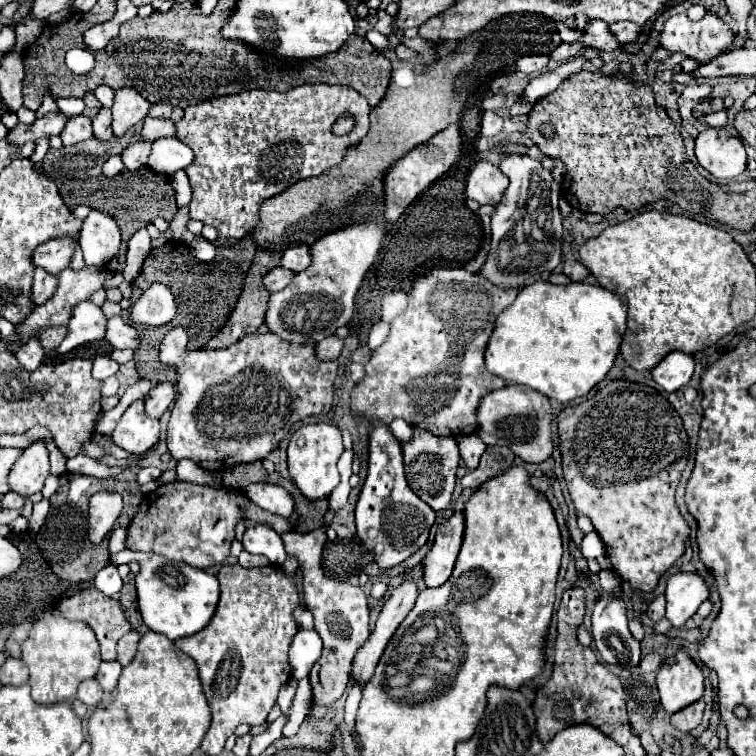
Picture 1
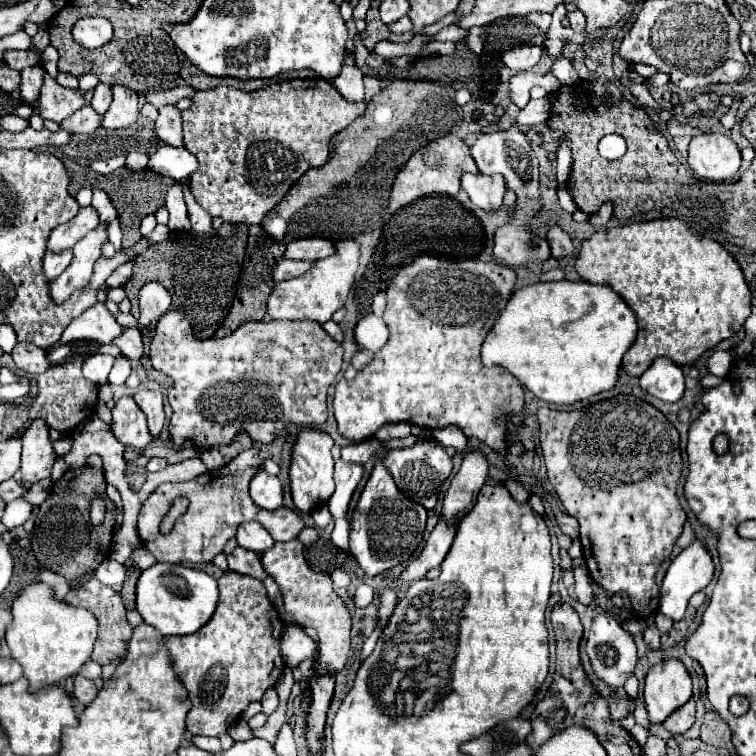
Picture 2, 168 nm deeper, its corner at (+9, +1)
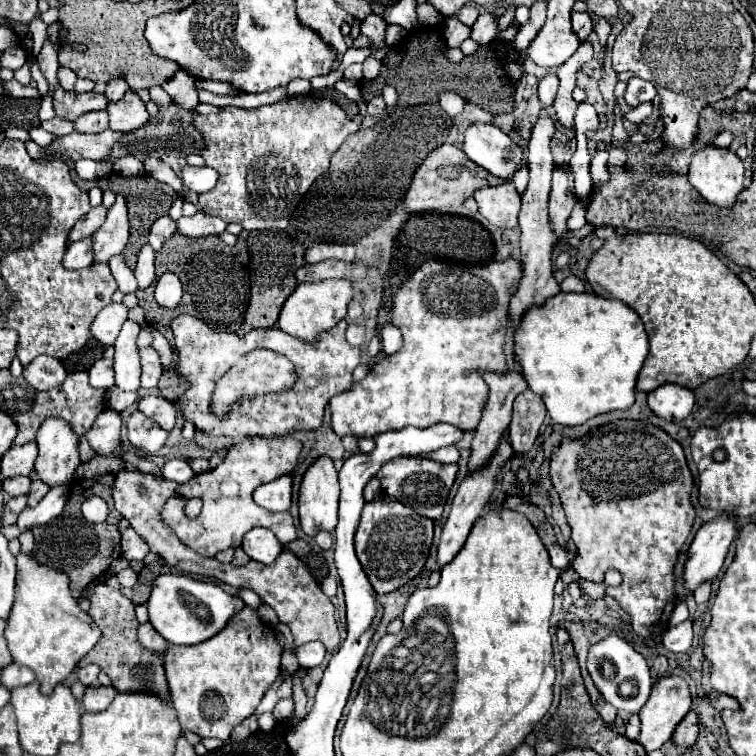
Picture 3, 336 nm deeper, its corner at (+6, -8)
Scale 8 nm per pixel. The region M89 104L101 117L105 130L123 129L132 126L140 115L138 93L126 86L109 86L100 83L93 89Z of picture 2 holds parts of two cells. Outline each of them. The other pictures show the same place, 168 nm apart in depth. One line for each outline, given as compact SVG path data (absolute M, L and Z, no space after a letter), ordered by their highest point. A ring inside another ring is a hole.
M100 83L93 91L94 95L91 101L89 101L89 104L96 114L98 114L98 117L103 117L112 102L113 95L111 86L109 86L109 84Z
M111 86L112 102L108 111L101 117L101 125L105 130L123 129L132 126L140 115L138 93L126 86Z

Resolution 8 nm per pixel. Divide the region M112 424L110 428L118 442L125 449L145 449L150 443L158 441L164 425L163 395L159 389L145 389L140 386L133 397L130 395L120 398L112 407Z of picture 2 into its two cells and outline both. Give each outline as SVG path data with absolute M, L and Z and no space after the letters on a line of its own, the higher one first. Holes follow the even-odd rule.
M140 386L135 391L134 401L138 408L144 412L147 426L154 441L158 441L164 425L165 412L163 412L163 395L159 389L145 389Z
M134 397L120 398L112 407L110 428L125 449L145 449L154 440L147 426L144 412L138 408Z

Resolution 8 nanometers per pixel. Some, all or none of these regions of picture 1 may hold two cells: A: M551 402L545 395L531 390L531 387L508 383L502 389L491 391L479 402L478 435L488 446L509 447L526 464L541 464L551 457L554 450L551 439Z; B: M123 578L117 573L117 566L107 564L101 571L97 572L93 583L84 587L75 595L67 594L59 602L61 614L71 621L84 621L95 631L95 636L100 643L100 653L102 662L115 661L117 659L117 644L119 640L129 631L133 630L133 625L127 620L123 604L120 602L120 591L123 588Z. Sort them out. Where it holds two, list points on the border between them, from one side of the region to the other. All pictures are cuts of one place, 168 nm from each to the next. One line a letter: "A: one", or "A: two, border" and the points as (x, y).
A: one
B: two, border (92, 584), (105, 594), (118, 597)

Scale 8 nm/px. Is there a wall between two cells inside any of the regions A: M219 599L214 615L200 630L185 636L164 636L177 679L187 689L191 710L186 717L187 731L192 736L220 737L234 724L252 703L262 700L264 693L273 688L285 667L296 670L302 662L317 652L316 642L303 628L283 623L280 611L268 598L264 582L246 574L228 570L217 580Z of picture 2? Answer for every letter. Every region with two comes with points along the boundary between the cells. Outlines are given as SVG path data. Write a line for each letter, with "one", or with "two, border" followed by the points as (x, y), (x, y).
A: two, border (285, 625), (279, 639), (280, 654), (285, 666)

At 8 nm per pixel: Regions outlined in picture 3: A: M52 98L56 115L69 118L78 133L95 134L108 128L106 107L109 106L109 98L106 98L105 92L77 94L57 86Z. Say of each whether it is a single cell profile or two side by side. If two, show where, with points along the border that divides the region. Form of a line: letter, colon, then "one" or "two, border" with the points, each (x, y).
A: two, border (105, 110), (87, 110), (73, 123)

